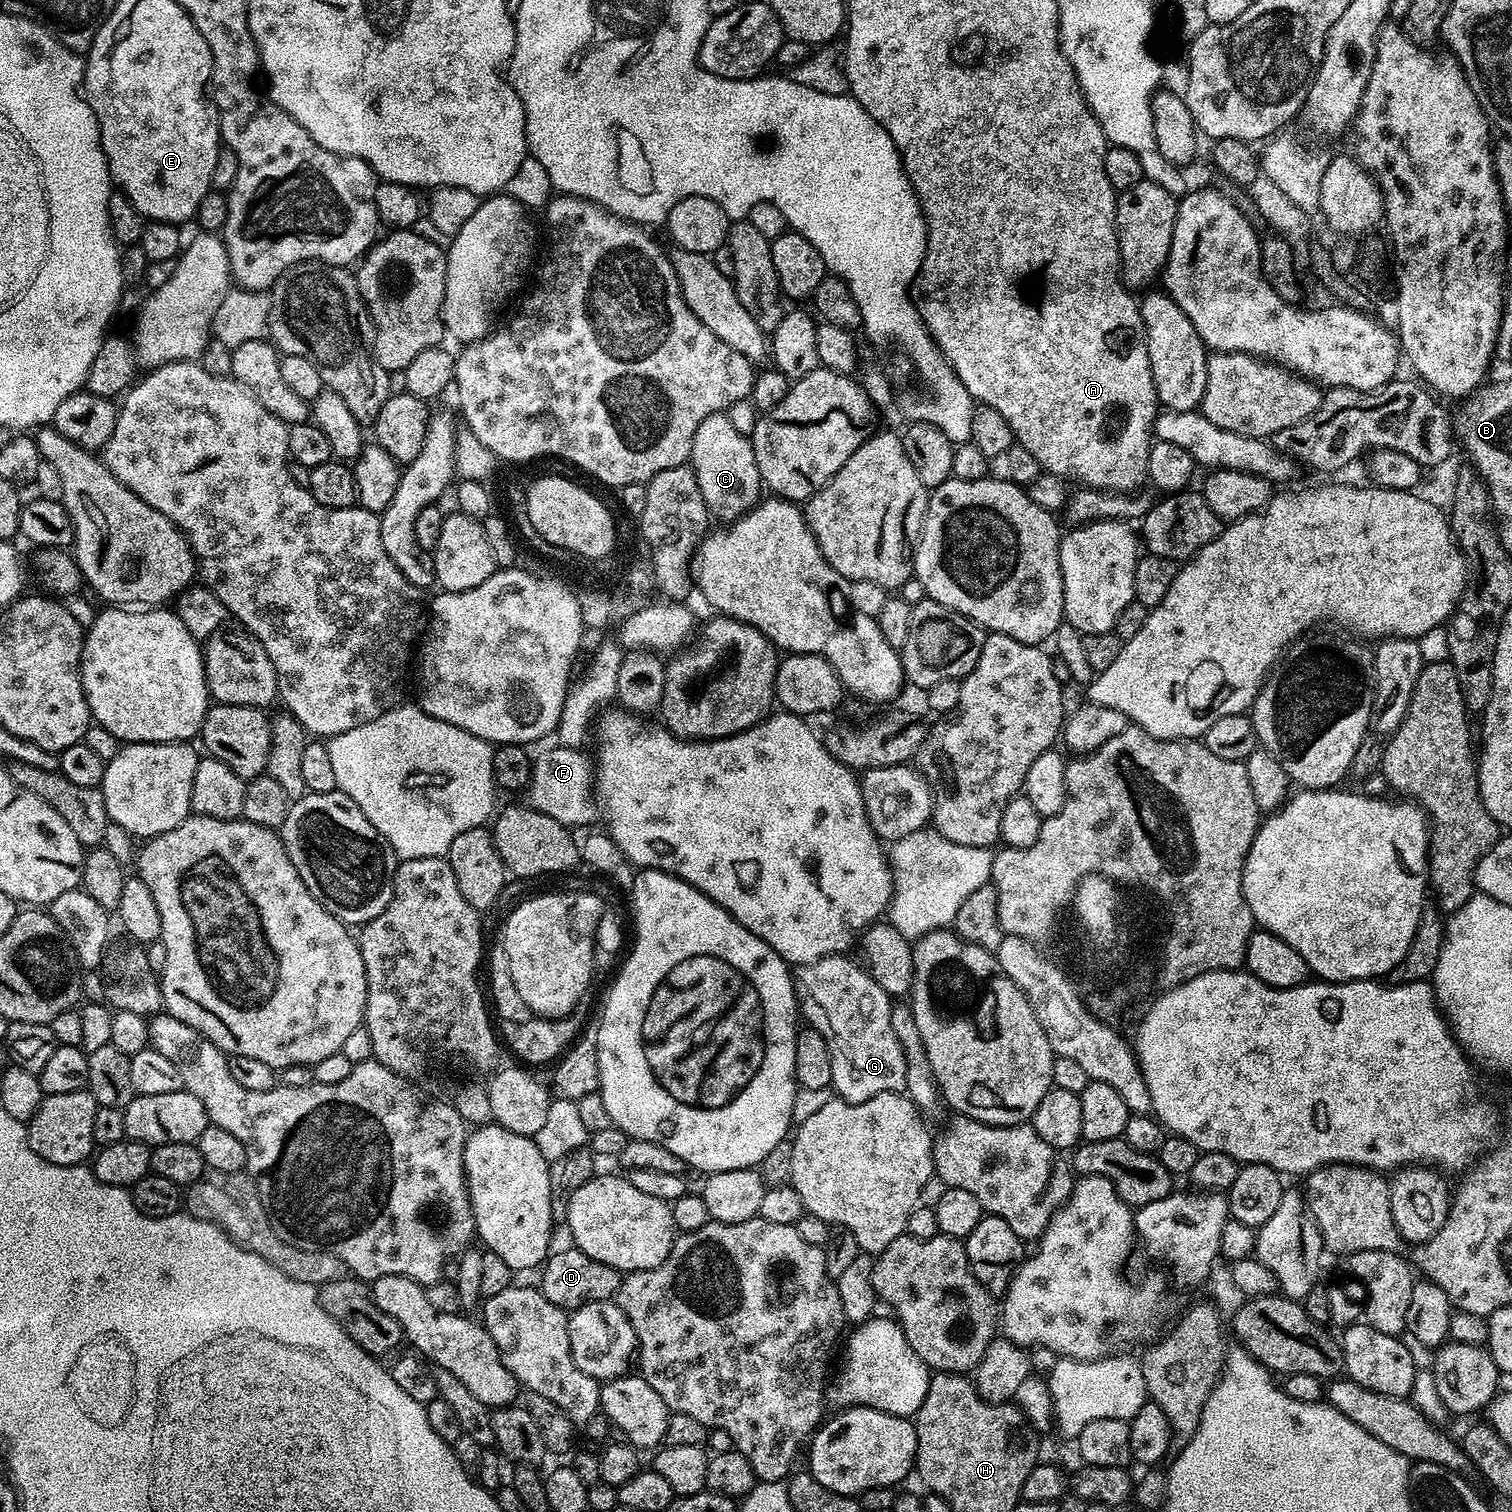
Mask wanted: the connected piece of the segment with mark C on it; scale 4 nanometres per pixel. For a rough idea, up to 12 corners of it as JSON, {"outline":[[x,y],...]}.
{"outline":[[722,412],[694,430],[690,463],[709,513],[760,503],[751,439]]}

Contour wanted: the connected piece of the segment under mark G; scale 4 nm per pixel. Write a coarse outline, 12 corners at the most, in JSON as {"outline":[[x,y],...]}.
{"outline":[[847,955],[795,969],[847,1104],[904,1092],[894,1005]]}

